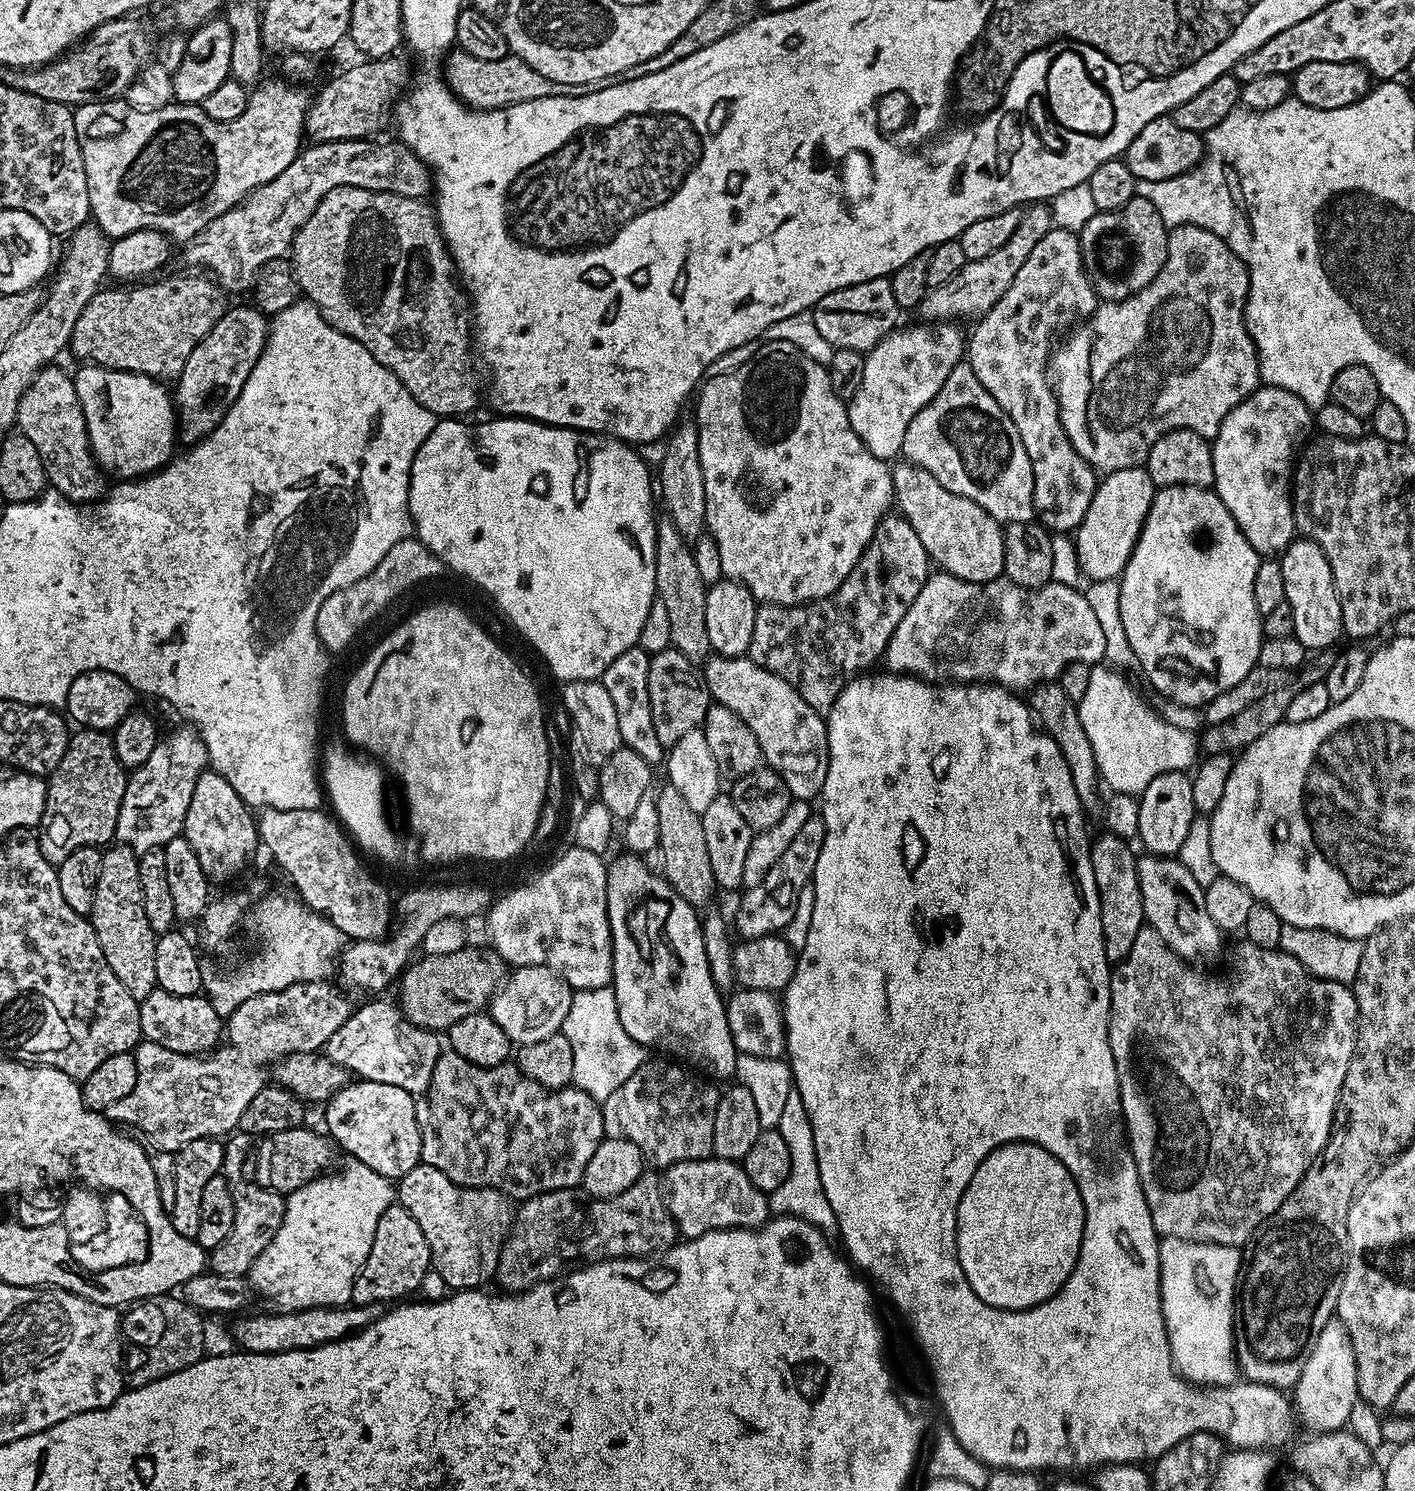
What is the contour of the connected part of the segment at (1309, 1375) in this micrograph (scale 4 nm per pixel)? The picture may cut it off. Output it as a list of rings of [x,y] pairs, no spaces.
[[[1339,1318],[1322,1326],[1318,1342],[1302,1366],[1302,1374],[1294,1389],[1294,1412],[1299,1423],[1313,1433],[1339,1432],[1347,1425],[1350,1410],[1358,1403],[1358,1374],[1354,1362],[1352,1339]]]

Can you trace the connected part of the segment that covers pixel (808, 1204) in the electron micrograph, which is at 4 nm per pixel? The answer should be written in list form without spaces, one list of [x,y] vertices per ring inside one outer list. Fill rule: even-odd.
[[[795,1090],[786,1098],[786,1107],[782,1110],[782,1118],[778,1118],[776,1131],[782,1134],[786,1146],[790,1149],[790,1174],[786,1174],[786,1182],[778,1186],[768,1196],[768,1206],[773,1213],[781,1216],[796,1216],[812,1224],[825,1234],[837,1231],[836,1215],[830,1210],[830,1202],[826,1202],[826,1190],[822,1190],[822,1174],[818,1174],[818,1150],[814,1150],[814,1130],[810,1126],[810,1118],[802,1098]]]

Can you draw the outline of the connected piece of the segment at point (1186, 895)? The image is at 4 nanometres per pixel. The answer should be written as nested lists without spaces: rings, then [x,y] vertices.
[[[1144,854],[1137,859],[1138,882],[1142,890],[1142,902],[1144,903],[1144,919],[1147,927],[1153,928],[1170,946],[1170,950],[1177,952],[1182,959],[1189,962],[1200,962],[1196,960],[1212,960],[1220,952],[1220,943],[1226,940],[1225,933],[1220,931],[1218,926],[1214,926],[1214,921],[1210,919],[1210,913],[1206,911],[1206,898],[1204,888],[1194,880],[1186,866],[1180,864],[1179,859],[1171,856],[1153,856]]]

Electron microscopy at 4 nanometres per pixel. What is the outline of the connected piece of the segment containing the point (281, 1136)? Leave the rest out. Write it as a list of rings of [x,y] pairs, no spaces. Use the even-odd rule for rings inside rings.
[[[308,1127],[282,1130],[273,1136],[265,1136],[259,1141],[254,1152],[256,1183],[261,1184],[263,1188],[269,1188],[272,1192],[287,1194],[306,1186],[312,1180],[317,1180],[333,1167],[331,1164],[336,1160],[337,1145],[323,1131],[315,1132]]]

